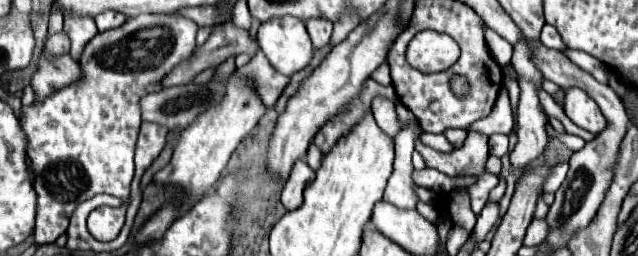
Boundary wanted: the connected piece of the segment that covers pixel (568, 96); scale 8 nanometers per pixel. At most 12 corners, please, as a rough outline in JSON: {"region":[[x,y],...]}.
{"region":[[577,87],[565,89],[565,115],[581,129],[601,133],[607,121]]}

